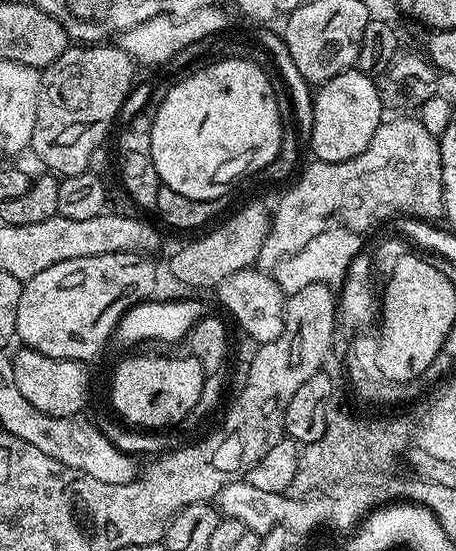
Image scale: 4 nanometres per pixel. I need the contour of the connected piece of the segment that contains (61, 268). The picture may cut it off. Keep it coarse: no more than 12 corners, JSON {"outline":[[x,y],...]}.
{"outline":[[144,252],[62,260],[20,288],[16,338],[87,363],[153,297]]}

